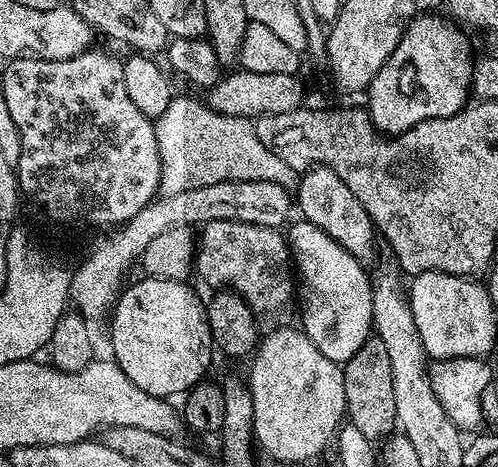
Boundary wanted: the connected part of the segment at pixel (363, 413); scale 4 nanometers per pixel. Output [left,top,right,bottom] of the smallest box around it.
[342,335,397,438]

